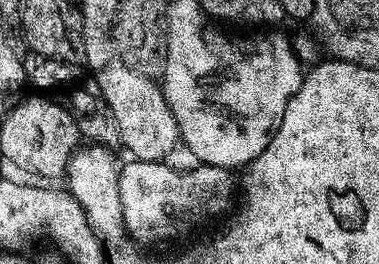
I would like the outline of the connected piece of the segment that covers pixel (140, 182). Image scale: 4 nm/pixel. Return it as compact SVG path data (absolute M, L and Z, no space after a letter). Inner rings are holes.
M163 160L122 163L119 171L121 212L131 241L140 247L175 242L193 233L202 222L225 213L231 206L231 197L237 194L237 178L231 174L234 173L225 166L200 164L193 171L175 171Z

